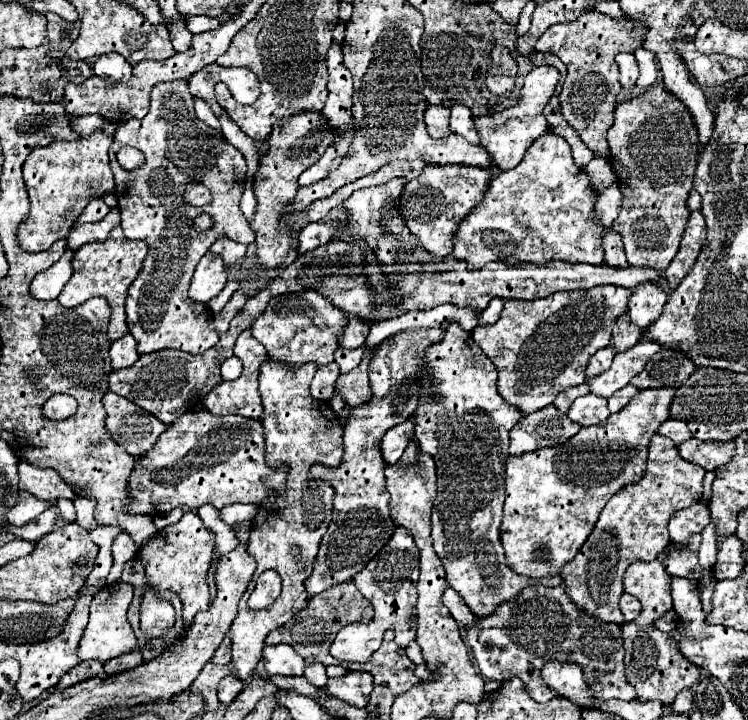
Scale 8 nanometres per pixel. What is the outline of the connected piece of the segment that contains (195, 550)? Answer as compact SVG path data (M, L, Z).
M186 512L180 522L158 530L144 546L140 546L140 550L136 554L136 558L144 564L146 577L149 580L149 589L146 594L154 594L158 590L169 590L176 592L182 602L184 630L168 646L176 644L190 628L194 616L200 610L206 610L210 606L210 592L208 592L208 584L206 584L206 574L208 574L208 568L212 562L212 550L214 550L214 534L204 528L198 514Z

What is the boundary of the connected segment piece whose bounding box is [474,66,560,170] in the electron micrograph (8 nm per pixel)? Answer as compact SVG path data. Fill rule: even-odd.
M538 66L534 68L524 79L522 86L522 94L520 94L520 102L512 108L506 108L502 112L496 114L488 114L488 116L474 116L474 126L478 130L480 136L480 146L486 148L492 164L500 170L510 170L516 164L520 164L520 160L524 158L526 150L530 148L530 144L548 132L548 122L544 118L544 106L548 104L550 96L553 95L556 84L560 78L560 72L552 66Z

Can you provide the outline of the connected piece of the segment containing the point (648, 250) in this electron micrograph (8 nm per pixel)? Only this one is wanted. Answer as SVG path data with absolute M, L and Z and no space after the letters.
M652 86L644 94L616 106L614 124L608 130L606 138L612 152L610 162L624 196L622 210L612 228L622 236L630 266L654 268L658 272L664 272L680 248L680 240L690 218L686 200L692 192L692 180L698 162L698 132L694 128L692 116L690 112L686 112L686 106L676 96L670 96L670 92L660 86Z

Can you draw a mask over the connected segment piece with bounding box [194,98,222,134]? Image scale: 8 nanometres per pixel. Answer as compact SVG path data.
M194 98L194 102L196 102L196 116L202 120L202 122L206 122L214 132L222 132L222 128L220 128L220 122L218 122L218 118L214 118L214 114L210 112L210 108L208 108L208 104L204 102L204 100L198 100L198 98Z

